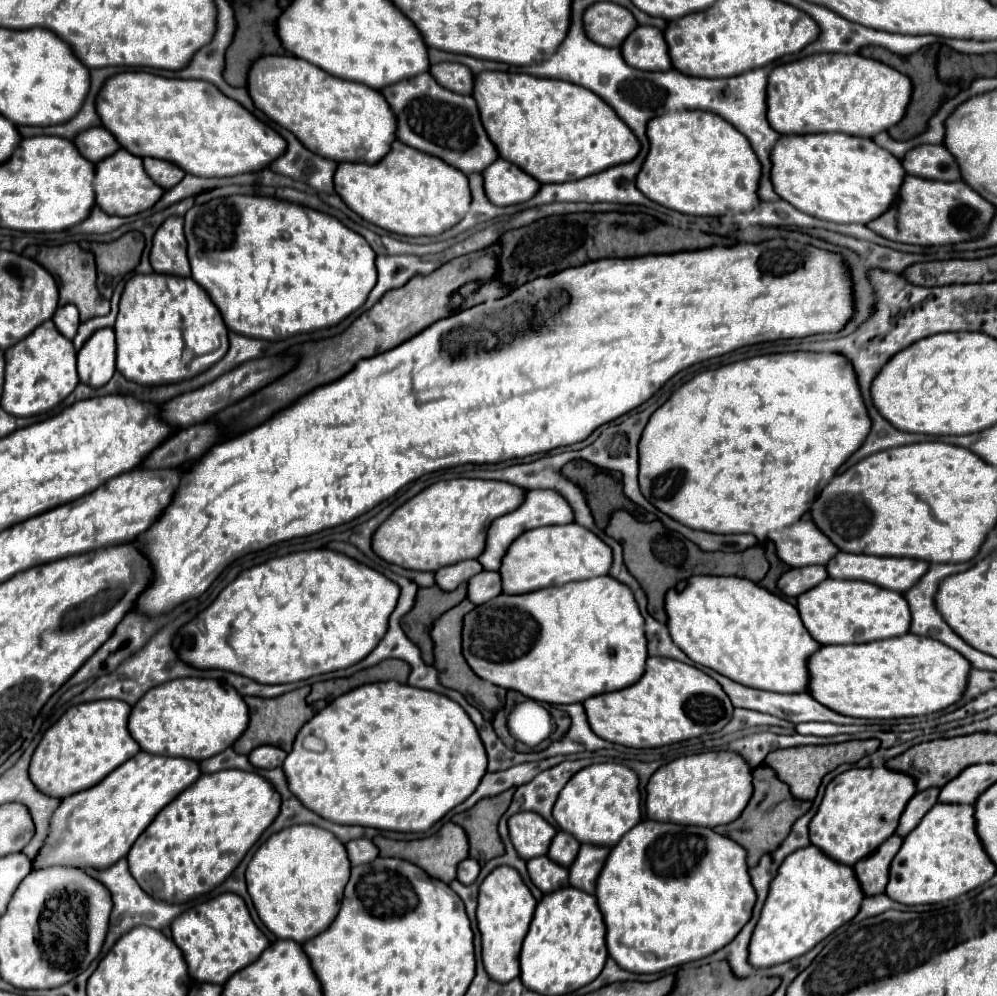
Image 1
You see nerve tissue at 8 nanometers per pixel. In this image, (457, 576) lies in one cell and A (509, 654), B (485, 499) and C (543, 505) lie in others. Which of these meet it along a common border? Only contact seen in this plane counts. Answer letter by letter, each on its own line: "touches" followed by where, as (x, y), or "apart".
A: apart
B: touches (455, 562)
C: touches (480, 564)

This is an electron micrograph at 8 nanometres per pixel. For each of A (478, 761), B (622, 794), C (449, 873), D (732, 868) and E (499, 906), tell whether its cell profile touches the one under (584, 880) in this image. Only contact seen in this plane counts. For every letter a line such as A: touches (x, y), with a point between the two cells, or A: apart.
A: apart
B: touches (596, 844)
C: apart
D: touches (601, 870)
E: apart

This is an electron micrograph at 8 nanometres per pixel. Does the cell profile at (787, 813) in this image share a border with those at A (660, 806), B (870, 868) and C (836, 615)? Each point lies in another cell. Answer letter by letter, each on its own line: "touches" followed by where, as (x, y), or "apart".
A: touches (745, 807)
B: apart
C: apart

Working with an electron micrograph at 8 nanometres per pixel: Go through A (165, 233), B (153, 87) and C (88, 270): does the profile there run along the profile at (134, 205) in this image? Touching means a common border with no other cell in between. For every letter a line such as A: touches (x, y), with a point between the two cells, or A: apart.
A: apart
B: touches (131, 152)
C: apart

